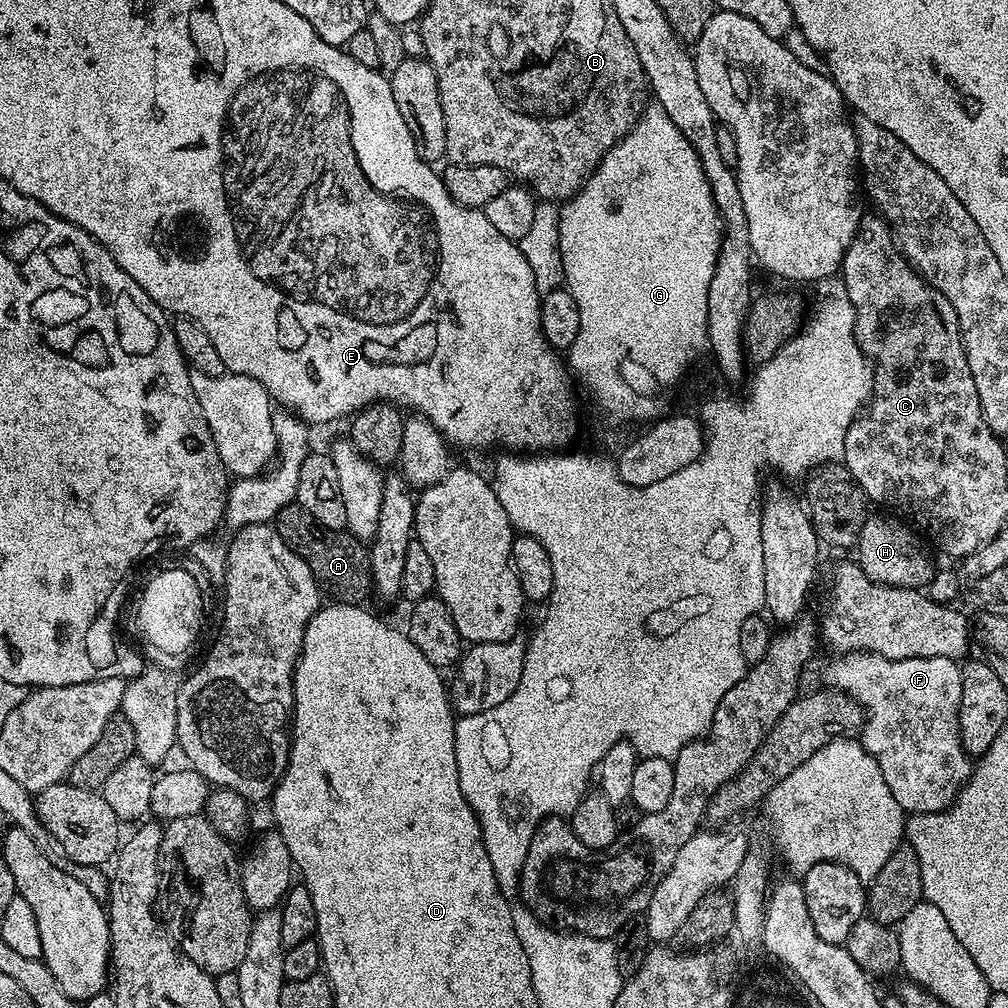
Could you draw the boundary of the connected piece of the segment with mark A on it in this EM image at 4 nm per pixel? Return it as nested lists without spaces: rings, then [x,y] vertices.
[[[295,502],[279,511],[274,526],[284,544],[290,546],[310,566],[321,591],[329,599],[342,604],[361,605],[366,602],[364,600],[372,592],[372,572],[370,554],[363,541],[344,530],[330,531],[328,527],[318,523],[308,510]]]

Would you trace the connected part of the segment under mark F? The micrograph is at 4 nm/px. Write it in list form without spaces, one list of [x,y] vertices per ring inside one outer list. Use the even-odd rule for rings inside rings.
[[[850,652],[839,655],[836,661],[828,668],[827,683],[833,689],[844,692],[854,702],[858,702],[863,708],[865,721],[863,728],[858,733],[858,739],[868,753],[878,762],[878,770],[882,770],[882,778],[886,778],[886,786],[890,786],[890,794],[894,794],[894,802],[898,802],[905,813],[923,814],[925,812],[942,812],[949,808],[956,800],[956,795],[968,781],[964,772],[960,772],[960,756],[964,751],[960,741],[960,703],[962,702],[962,682],[964,681],[963,671],[958,667],[957,661],[950,658],[902,658],[891,660],[877,652]],[[952,780],[952,792],[944,792],[944,784]]]

